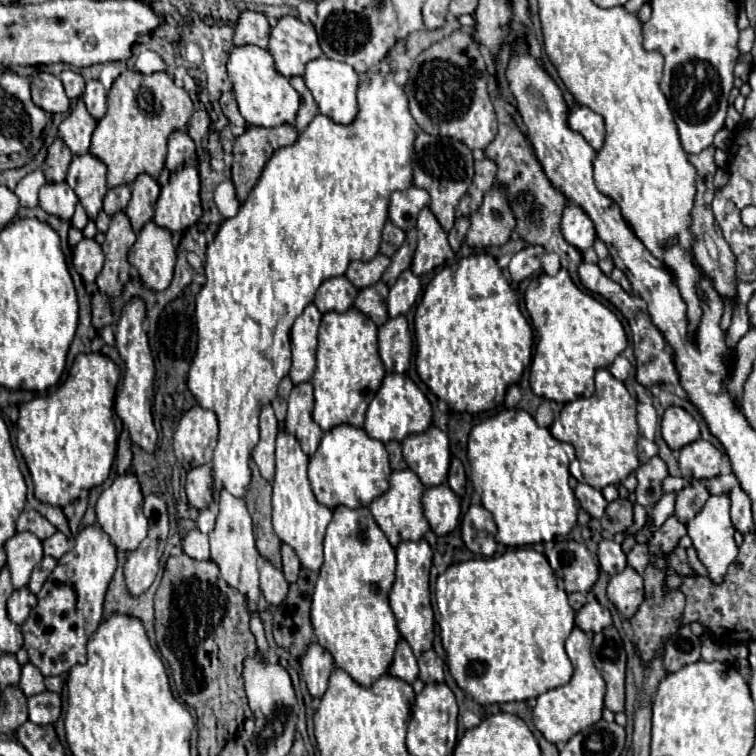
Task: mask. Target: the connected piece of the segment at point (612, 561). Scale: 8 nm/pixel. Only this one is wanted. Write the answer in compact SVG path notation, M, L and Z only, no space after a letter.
M612 540L600 542L598 560L600 560L600 568L610 576L614 576L626 568L626 554L622 552L620 544L616 544Z

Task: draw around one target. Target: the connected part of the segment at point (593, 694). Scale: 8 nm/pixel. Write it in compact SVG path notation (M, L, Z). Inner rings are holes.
M574 628L570 638L566 640L566 654L574 666L574 676L570 678L568 684L548 690L538 696L536 708L532 712L534 726L544 734L544 738L552 744L566 742L574 734L578 734L582 728L588 728L590 724L596 724L602 718L602 708L604 708L604 678L596 670L592 656L590 656L590 646L592 640L586 632L580 628Z

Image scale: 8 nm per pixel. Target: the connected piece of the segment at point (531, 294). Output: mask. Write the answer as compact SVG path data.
M562 268L558 274L548 276L540 274L532 278L526 294L524 294L524 304L530 314L532 326L538 334L538 344L535 346L532 357L532 370L530 370L530 386L536 396L554 400L558 404L572 402L576 398L590 398L594 394L594 374L600 368L608 368L614 358L628 346L622 322L616 318L616 314L600 304L596 298L590 294L582 292L568 276L568 272Z

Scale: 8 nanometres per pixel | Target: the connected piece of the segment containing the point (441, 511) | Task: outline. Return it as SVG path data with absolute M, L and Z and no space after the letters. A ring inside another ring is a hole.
M440 484L436 488L426 488L422 498L424 514L430 524L430 530L436 536L450 534L460 520L460 500L450 492L448 484Z

